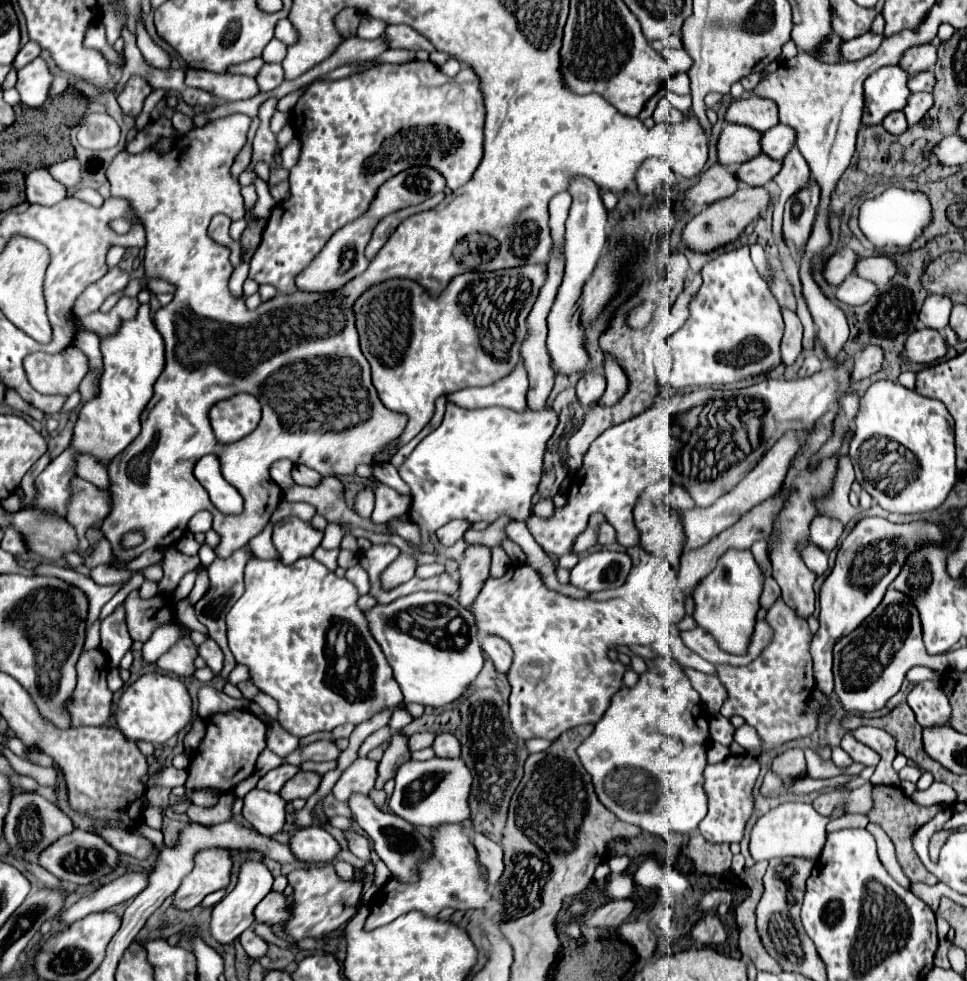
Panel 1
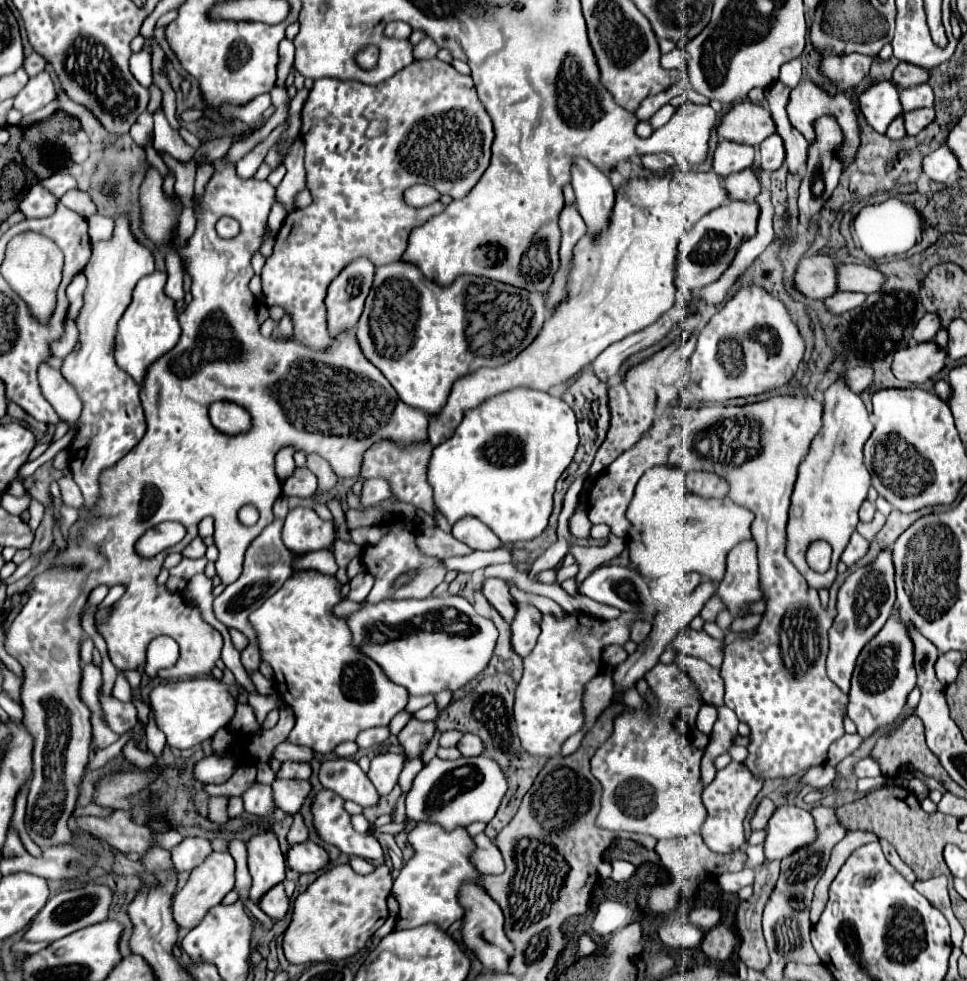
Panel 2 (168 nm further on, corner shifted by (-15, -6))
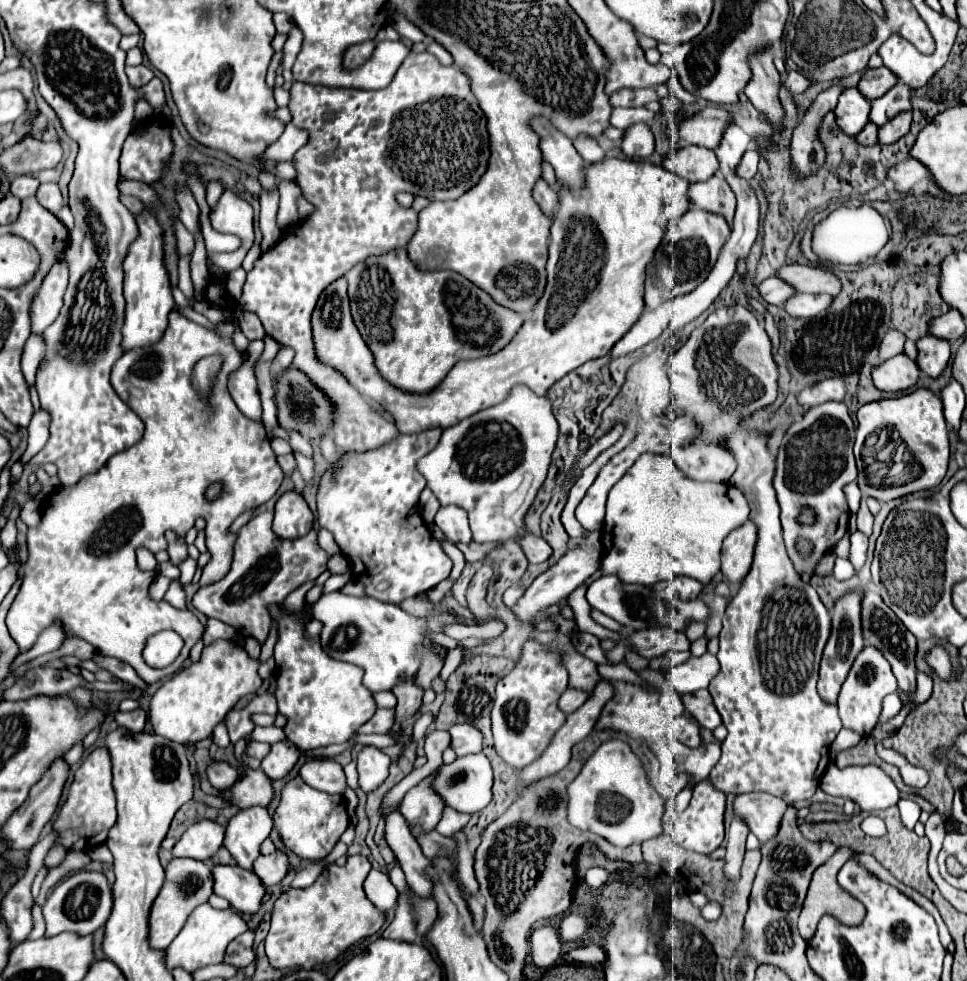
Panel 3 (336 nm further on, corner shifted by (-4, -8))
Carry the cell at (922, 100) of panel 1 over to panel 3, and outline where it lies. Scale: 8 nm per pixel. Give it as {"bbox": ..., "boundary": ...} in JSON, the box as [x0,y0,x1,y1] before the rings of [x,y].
{"bbox":[878,112,912,144],"boundary":[[[900,112],[896,118],[888,120],[888,124],[884,124],[878,130],[878,142],[880,144],[892,144],[896,140],[900,140],[902,136],[908,134],[912,124],[912,112]]]}

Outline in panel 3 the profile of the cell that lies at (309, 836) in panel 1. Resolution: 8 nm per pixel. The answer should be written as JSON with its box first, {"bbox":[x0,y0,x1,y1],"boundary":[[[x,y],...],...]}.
{"bbox":[254,852,290,886],"boundary":[[[284,852],[260,856],[254,862],[254,872],[256,872],[256,876],[260,876],[264,886],[280,884],[286,878],[288,870],[290,870],[290,860],[288,860],[288,854],[284,854]]]}

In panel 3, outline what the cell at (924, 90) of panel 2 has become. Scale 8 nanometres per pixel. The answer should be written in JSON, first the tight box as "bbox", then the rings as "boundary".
{"bbox":[870,82,912,126],"boundary":[[[898,82],[894,88],[890,88],[882,98],[876,98],[872,102],[872,112],[870,112],[870,120],[878,126],[886,124],[888,120],[892,120],[896,114],[912,110],[910,104],[910,94],[912,90],[904,84]]]}

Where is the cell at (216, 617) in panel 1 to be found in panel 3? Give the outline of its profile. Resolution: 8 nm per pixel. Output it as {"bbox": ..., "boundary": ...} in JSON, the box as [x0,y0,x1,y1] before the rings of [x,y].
{"bbox":[192,512,328,644],"boundary":[[[260,512],[238,532],[230,572],[220,582],[202,586],[192,604],[204,616],[218,618],[240,632],[240,636],[252,636],[264,644],[270,632],[266,606],[272,602],[284,602],[292,590],[316,580],[326,570],[326,562],[328,554],[318,546],[316,530],[308,532],[300,540],[280,540],[272,532],[272,512]]]}

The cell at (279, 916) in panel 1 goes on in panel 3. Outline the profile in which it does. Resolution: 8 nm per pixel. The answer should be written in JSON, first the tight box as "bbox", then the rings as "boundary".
{"bbox":[212,866,266,914],"boundary":[[[214,866],[212,872],[214,894],[226,898],[234,910],[256,914],[262,908],[266,888],[254,872],[242,870],[240,866]]]}

